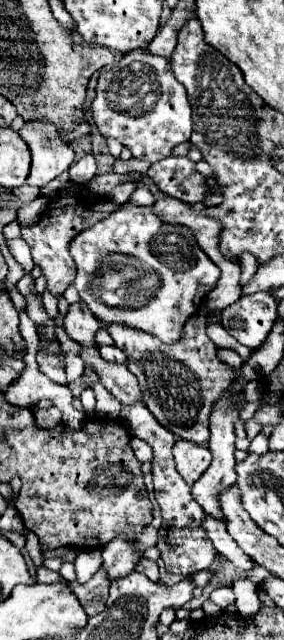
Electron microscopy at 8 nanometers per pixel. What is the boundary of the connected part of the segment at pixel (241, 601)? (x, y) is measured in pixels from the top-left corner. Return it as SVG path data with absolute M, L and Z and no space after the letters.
M242 579L236 581L232 585L234 593L236 593L236 609L238 615L242 617L252 617L252 613L256 613L260 609L260 601L258 601L258 593L256 593L256 585Z

